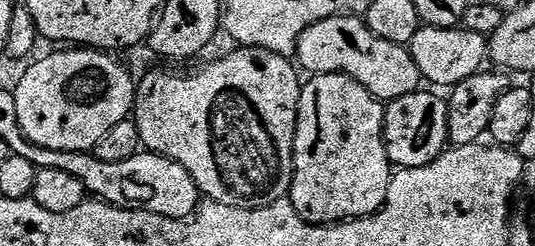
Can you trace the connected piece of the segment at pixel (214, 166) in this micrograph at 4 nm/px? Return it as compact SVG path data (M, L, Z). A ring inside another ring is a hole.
M239 46L232 54L227 54L224 58L219 58L216 62L211 62L208 66L193 71L192 74L170 74L167 70L151 70L143 79L141 77L138 79L135 88L133 120L137 124L137 132L141 132L142 149L181 164L181 168L185 168L185 172L193 176L199 193L204 199L212 198L213 201L220 202L221 205L231 210L256 210L265 208L282 198L287 198L291 192L291 181L295 171L295 125L297 124L297 108L301 89L301 77L299 78L298 73L300 74L300 71L296 63L288 55L269 52L265 48L256 46Z

